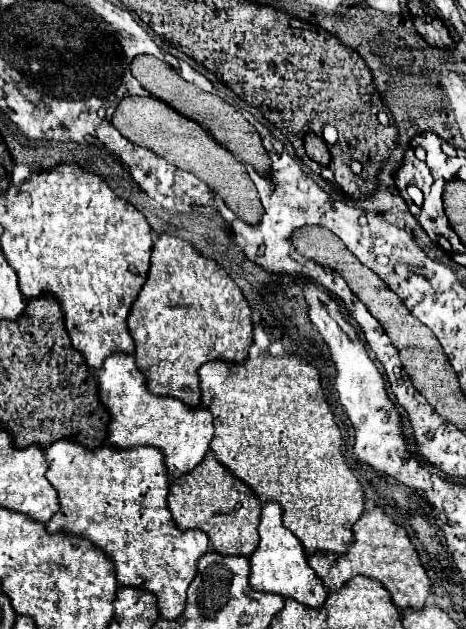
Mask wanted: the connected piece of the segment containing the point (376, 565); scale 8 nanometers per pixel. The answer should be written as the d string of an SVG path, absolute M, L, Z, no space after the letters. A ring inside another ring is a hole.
M372 508L370 512L364 512L352 530L354 530L354 544L346 554L336 556L328 552L322 554L316 552L308 560L316 576L324 582L326 590L330 592L340 590L350 578L366 576L378 580L390 592L392 602L398 610L408 610L408 608L422 610L426 598L430 596L430 580L418 560L412 542L406 536L406 530L396 526L380 508Z

